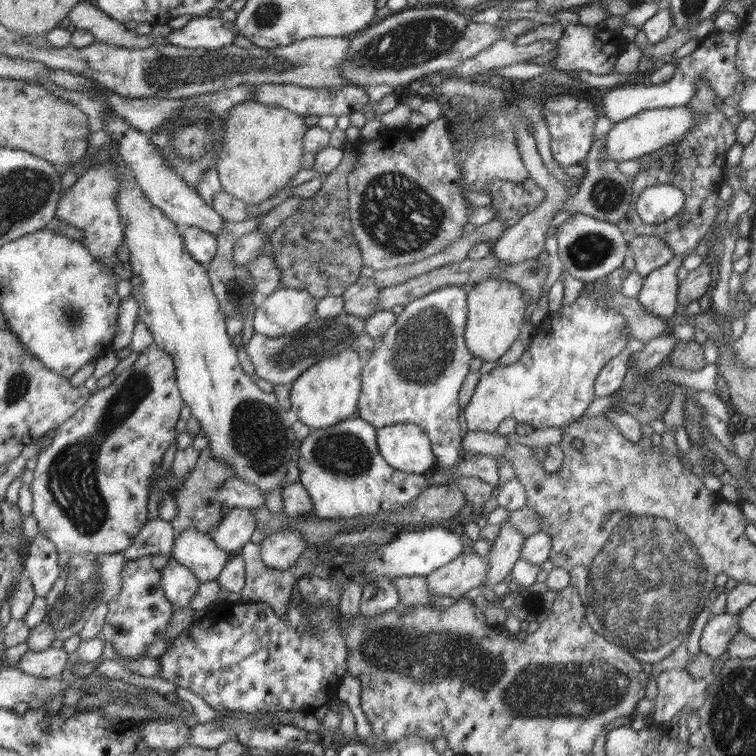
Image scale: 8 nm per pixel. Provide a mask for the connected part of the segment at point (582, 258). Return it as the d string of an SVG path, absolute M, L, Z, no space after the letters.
M574 213L564 221L555 236L558 240L558 256L563 263L562 268L584 283L592 283L609 275L622 266L624 256L630 254L628 238L617 224L596 220L580 213Z

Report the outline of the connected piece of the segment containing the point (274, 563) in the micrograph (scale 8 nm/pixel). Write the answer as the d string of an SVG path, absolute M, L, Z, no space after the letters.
M291 530L274 531L262 540L261 559L267 567L286 570L293 566L310 546L300 533Z

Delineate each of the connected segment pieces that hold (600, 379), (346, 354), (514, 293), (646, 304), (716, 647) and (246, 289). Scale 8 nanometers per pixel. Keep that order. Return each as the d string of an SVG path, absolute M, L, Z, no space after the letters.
M625 349L606 363L595 380L596 398L608 396L608 394L613 394L619 390L628 372L630 358L631 352Z
M352 348L344 349L306 369L291 384L291 410L297 420L312 429L334 426L351 418L357 410L359 394L362 388L361 372L364 360Z
M492 278L478 282L467 294L467 319L464 338L469 352L474 357L486 361L498 359L512 346L518 338L522 319L526 314L526 304L522 299L524 291L508 280Z
M674 257L660 268L655 268L644 277L644 284L638 293L639 303L653 315L666 319L669 324L665 335L673 333L671 318L676 312L679 281L676 274L682 263L681 257Z
M721 613L706 621L699 645L713 659L727 652L728 645L739 631L739 614Z
M264 214L258 215L257 217L249 217L242 222L228 222L224 220L223 230L215 236L217 240L217 251L215 257L206 267L214 296L217 298L220 310L225 314L225 319L228 316L239 314L239 310L246 311L246 308L248 308L253 301L258 300L248 268L247 266L239 267L235 265L233 250L236 240L258 227L260 221L263 219L263 215Z

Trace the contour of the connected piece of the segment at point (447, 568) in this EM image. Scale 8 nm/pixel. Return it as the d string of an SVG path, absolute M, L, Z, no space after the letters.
M471 549L462 551L454 560L431 572L425 578L428 594L458 598L482 586L488 574L485 557Z

